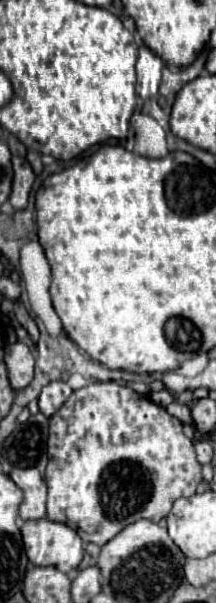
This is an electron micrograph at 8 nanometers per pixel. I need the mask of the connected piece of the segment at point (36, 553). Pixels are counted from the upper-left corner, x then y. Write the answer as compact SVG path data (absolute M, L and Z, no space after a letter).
M48 517L24 521L22 539L34 565L52 565L62 573L76 569L84 555L80 535L66 523L54 523Z

